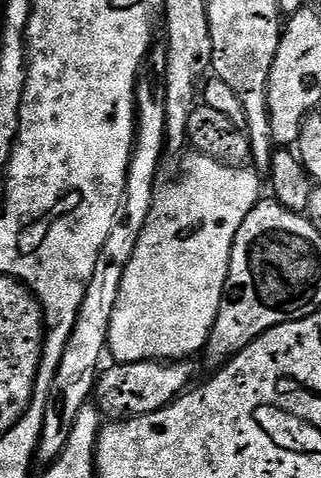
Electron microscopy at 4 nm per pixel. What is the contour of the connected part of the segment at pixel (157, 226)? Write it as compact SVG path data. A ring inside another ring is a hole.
M193 155L185 165L185 174L156 194L135 255L121 280L119 299L115 301L107 346L114 362L123 365L140 361L168 363L192 358L192 353L200 354L204 350L225 299L235 235L239 235L243 219L247 219L257 205L261 184L262 178L252 168L224 165L210 157Z

